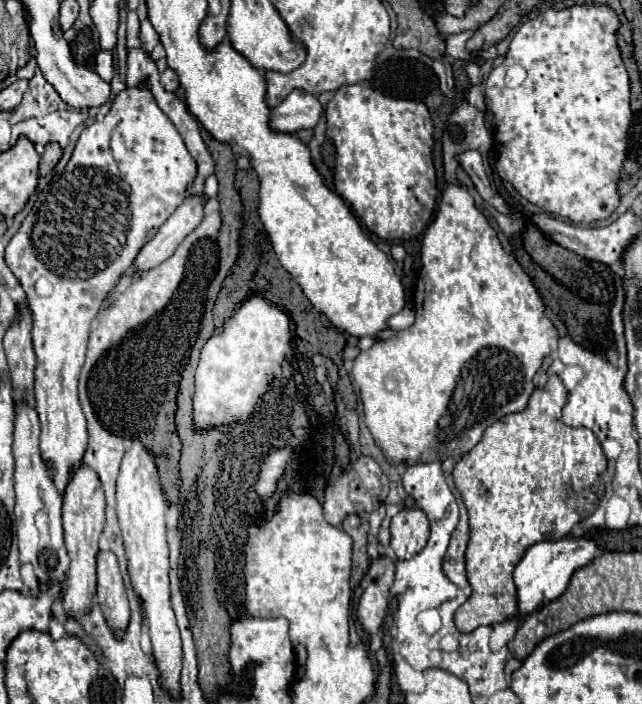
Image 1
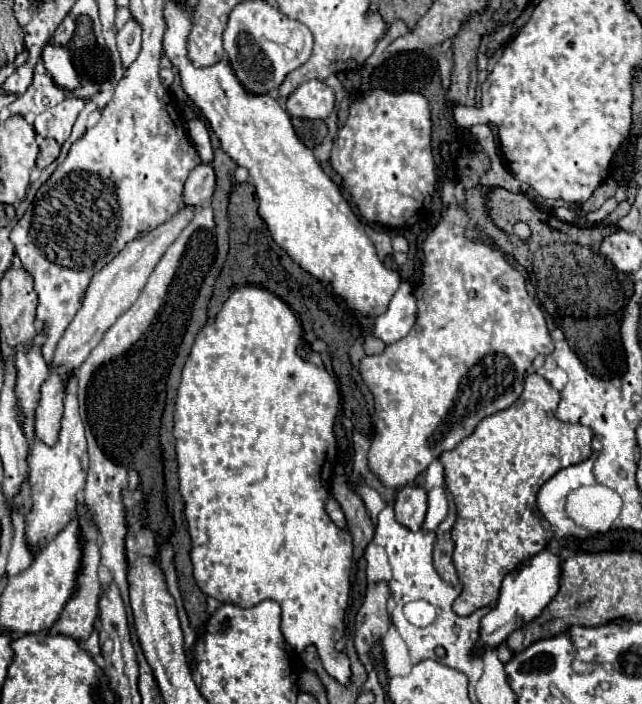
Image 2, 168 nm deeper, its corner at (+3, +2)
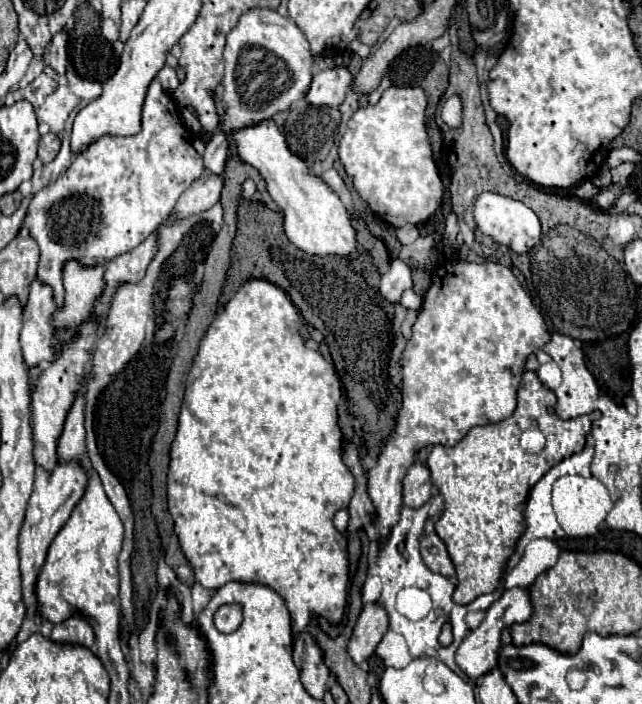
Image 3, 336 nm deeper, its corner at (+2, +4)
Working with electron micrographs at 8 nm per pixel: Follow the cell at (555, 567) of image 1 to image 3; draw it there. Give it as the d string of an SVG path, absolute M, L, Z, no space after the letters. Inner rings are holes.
M518 586L506 590L486 612L482 624L476 630L470 630L470 634L464 638L464 642L458 648L458 666L468 674L468 678L478 678L486 672L490 672L496 666L498 660L498 650L500 650L500 634L504 628L518 624L518 622L528 622L532 616L532 602L530 602L530 588Z

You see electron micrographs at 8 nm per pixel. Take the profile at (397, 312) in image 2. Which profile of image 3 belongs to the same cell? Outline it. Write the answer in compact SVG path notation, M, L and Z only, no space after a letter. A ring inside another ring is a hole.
M412 288L404 291L402 298L400 298L400 306L406 310L418 310L422 306L422 296L416 294Z

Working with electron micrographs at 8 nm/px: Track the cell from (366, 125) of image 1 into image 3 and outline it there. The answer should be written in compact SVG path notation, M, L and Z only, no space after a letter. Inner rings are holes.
M392 86L384 90L376 106L358 108L348 120L348 128L338 146L338 156L362 200L394 228L400 228L404 224L420 224L428 220L442 202L444 186L432 158L430 138L426 132L426 94L420 86Z

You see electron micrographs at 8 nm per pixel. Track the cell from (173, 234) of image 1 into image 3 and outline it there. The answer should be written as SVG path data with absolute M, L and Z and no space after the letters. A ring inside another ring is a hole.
M252 8L244 12L236 28L228 32L224 64L226 70L222 78L222 98L226 104L226 114L222 130L212 136L204 152L204 170L210 174L224 172L224 162L228 158L226 134L230 134L236 128L272 118L276 112L288 110L292 102L304 98L310 86L314 58L310 54L308 40L304 38L302 30L294 24L294 20L280 16L276 10Z

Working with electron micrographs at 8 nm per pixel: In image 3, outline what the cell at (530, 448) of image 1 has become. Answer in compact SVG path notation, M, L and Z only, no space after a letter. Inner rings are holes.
M524 372L522 384L518 388L518 404L516 410L510 418L504 418L502 422L496 424L486 424L486 426L474 426L464 440L460 440L454 448L446 446L434 446L430 456L428 456L428 470L432 474L432 484L438 486L438 490L444 496L444 514L436 522L436 532L444 540L448 554L454 562L456 576L458 576L458 586L452 596L456 604L470 604L482 594L490 594L498 588L502 576L506 574L506 566L510 556L514 554L514 548L518 544L518 538L526 530L524 522L524 508L526 500L530 494L530 488L558 462L564 458L580 452L586 446L586 434L592 428L594 416L578 416L572 420L562 420L554 412L556 404L556 394L546 388L536 372ZM526 428L538 428L544 438L546 446L538 454L526 454L520 448L520 436Z

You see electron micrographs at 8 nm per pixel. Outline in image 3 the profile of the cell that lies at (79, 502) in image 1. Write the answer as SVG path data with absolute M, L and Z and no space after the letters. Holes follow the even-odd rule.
M70 616L64 622L56 624L52 630L52 640L58 644L82 644L90 648L94 644L94 632L82 616Z

